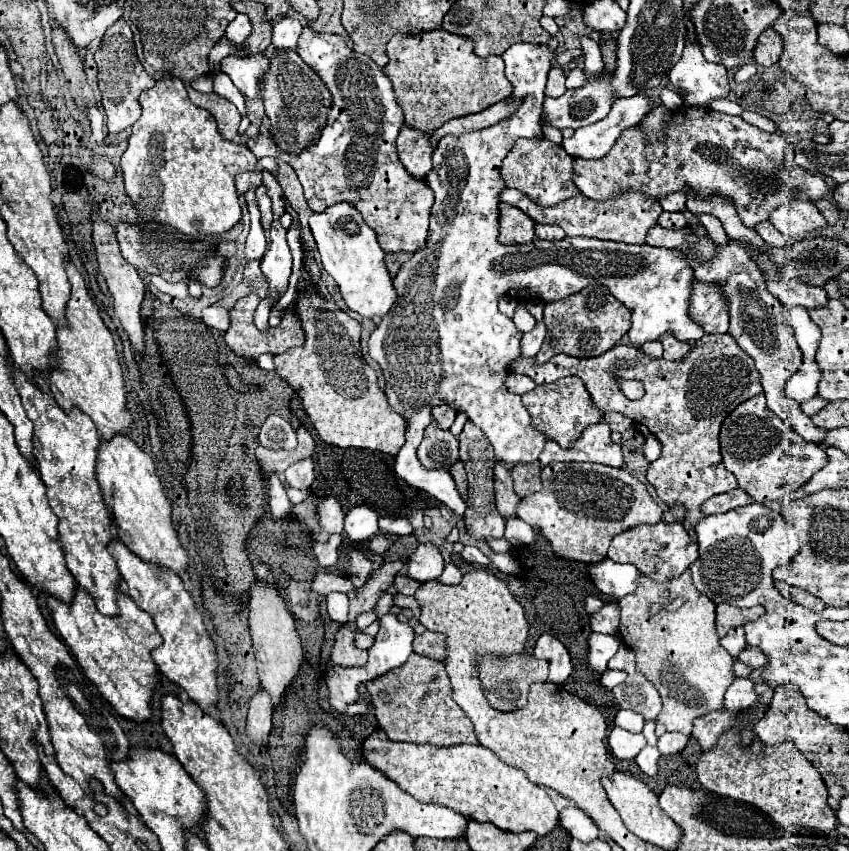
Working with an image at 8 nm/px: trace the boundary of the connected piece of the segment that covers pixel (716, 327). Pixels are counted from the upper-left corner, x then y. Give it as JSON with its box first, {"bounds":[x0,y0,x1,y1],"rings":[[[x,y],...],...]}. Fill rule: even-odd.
{"bounds":[691,280,729,334],"rings":[[[695,280],[691,314],[693,318],[697,318],[697,322],[701,322],[707,334],[725,334],[729,328],[727,302],[713,284],[703,284]]]}

